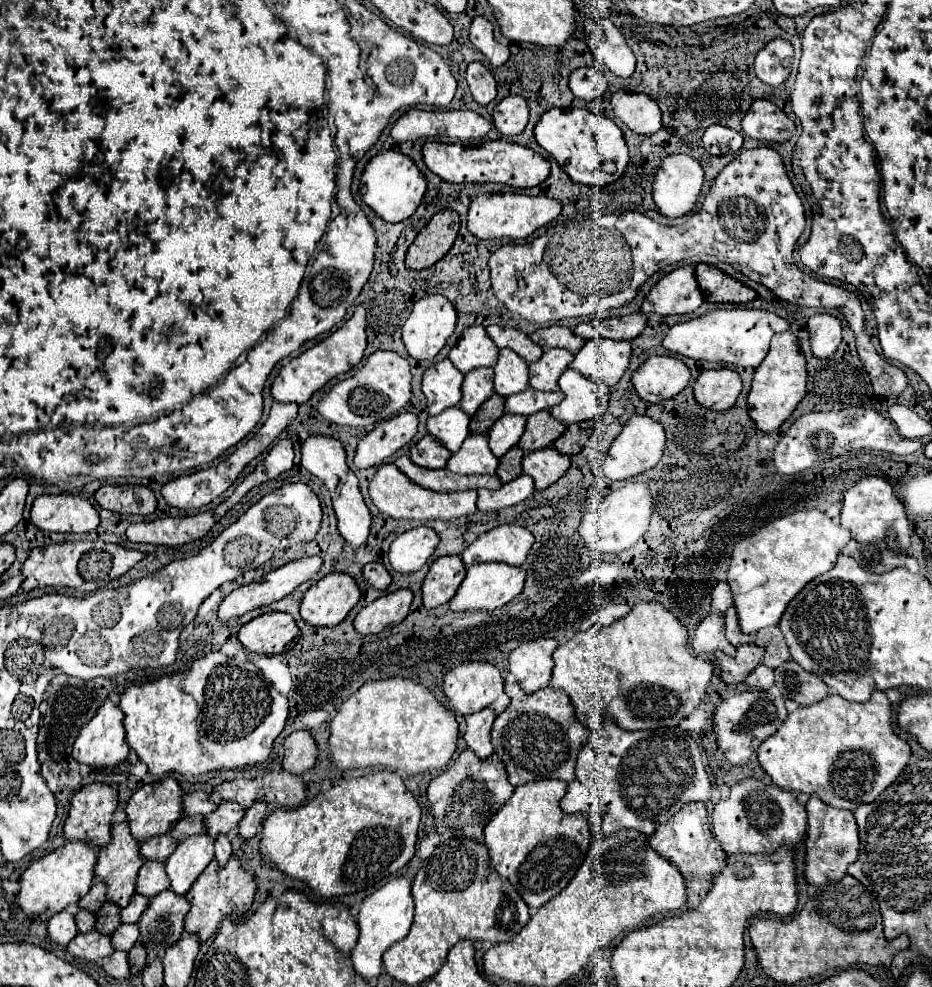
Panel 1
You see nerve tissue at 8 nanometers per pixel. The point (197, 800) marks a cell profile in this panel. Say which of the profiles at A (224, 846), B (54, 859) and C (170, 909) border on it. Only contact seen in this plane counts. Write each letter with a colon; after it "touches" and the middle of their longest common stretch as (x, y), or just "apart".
A: apart
B: apart
C: apart

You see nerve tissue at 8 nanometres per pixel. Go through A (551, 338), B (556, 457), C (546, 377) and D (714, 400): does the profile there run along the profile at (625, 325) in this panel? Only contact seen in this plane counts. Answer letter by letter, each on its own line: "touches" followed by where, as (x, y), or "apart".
A: touches (579, 336)
B: apart
C: apart
D: apart

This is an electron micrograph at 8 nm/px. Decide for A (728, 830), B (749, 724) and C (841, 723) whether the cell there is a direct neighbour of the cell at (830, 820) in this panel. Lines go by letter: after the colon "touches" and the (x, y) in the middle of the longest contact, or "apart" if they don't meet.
A: touches (807, 821)
B: apart
C: touches (832, 805)

